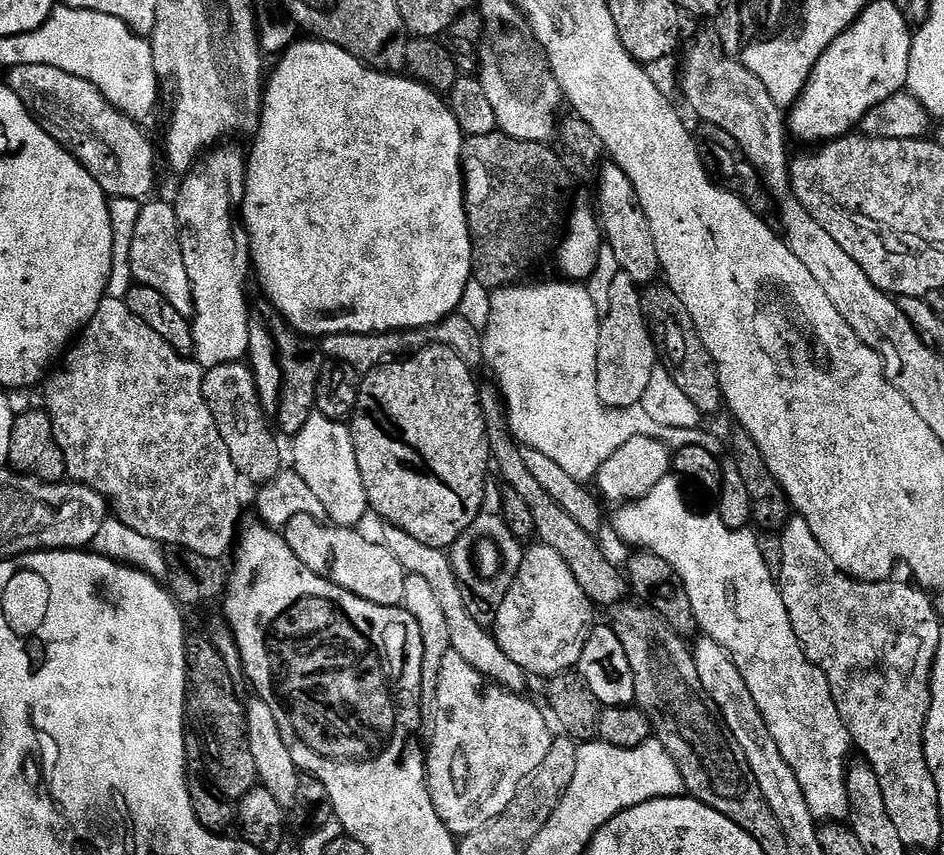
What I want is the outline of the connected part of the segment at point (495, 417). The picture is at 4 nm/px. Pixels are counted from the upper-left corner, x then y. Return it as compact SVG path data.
M492 386L481 387L480 405L488 427L488 447L491 459L494 461L495 471L497 468L501 478L505 480L503 483L516 491L526 501L526 506L530 506L534 514L534 526L539 543L550 546L550 550L558 550L562 562L570 566L570 574L578 578L578 586L582 586L582 590L593 605L615 606L621 603L627 597L624 595L630 592L625 573L621 569L619 572L608 561L607 554L600 549L600 544L596 541L597 537L591 532L582 530L582 526L578 526L578 522L574 522L574 518L570 518L570 514L566 514L566 510L562 510L562 506L558 506L558 502L554 502L554 498L550 498L550 494L546 494L546 490L542 490L542 486L538 486L538 482L531 476L526 462L522 462L521 445L508 426L506 409L499 391Z

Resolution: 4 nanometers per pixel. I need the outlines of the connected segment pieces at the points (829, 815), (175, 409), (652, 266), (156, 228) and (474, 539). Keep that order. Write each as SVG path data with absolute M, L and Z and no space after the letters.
M676 478L658 482L641 500L619 505L615 509L616 517L613 520L611 517L610 528L612 524L617 538L625 540L629 549L653 552L662 562L674 566L686 586L686 594L690 594L690 606L694 606L699 631L714 638L734 658L742 678L746 678L746 686L750 686L750 694L754 694L754 702L758 702L758 710L762 710L762 718L766 718L770 734L774 734L774 742L778 742L778 750L782 750L782 758L790 762L790 770L794 770L798 786L806 794L810 814L814 814L817 822L847 821L848 755L854 752L852 736L846 722L842 722L842 714L838 714L838 706L830 694L830 682L826 682L822 669L808 661L794 634L794 626L790 626L786 602L782 602L777 577L766 566L766 558L762 558L757 533L728 528L716 514L699 516L691 512L680 487L681 481Z
M105 298L98 306L92 321L84 327L84 331L80 333L75 343L67 349L62 363L51 373L42 404L50 422L53 423L54 438L57 439L58 446L65 455L67 475L75 483L84 484L90 490L102 494L108 501L111 511L122 522L126 522L130 530L138 530L138 534L146 534L146 538L154 538L159 544L165 546L194 550L194 554L220 560L227 552L229 555L233 551L238 540L238 529L241 527L240 484L242 485L242 477L234 466L234 458L230 458L230 450L226 450L226 442L222 442L222 434L214 422L214 414L210 414L210 406L204 397L204 373L205 369L201 368L195 359L178 355L170 346L166 346L166 342L162 342L162 338L158 338L158 334L154 334L154 330L150 330L150 326L146 326L146 322L134 318L134 314L130 314L125 301Z
M605 162L600 166L596 186L595 203L598 205L602 236L607 248L614 250L614 258L618 258L620 270L630 274L630 278L634 278L636 284L651 285L661 275L662 269L658 258L658 246L654 246L654 234L638 202L634 182L626 178L626 174L618 165Z
M152 198L141 207L138 227L134 229L134 242L130 246L130 270L136 284L150 286L158 290L178 314L189 318L196 315L194 310L194 290L190 286L190 274L186 274L186 261L182 259L180 245L180 223L175 207L164 200Z
M481 514L478 519L456 539L450 549L452 569L460 583L462 598L466 598L466 610L474 622L491 626L496 620L496 611L502 606L518 570L522 566L525 549L507 548L504 540L513 539L512 531L504 525L503 515Z

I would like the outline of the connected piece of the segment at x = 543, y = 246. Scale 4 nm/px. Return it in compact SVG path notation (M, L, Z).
M499 130L465 139L462 171L464 173L464 209L472 243L472 275L489 290L513 287L527 277L524 275L535 264L542 263L547 256L549 259L550 253L561 239L562 229L566 224L566 213L570 208L569 174L562 166L559 156L548 144L510 138L505 132Z

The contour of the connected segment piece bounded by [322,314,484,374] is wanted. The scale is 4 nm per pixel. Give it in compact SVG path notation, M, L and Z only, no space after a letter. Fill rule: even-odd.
M459 314L448 316L443 322L435 324L432 328L413 328L405 330L397 336L386 332L377 332L374 336L339 332L333 336L323 337L322 352L329 361L348 365L359 374L367 374L373 368L378 368L385 363L386 358L395 357L397 355L397 353L395 354L396 348L400 351L400 354L404 354L409 350L426 348L430 344L441 344L450 350L454 350L454 354L458 354L458 358L462 358L462 362L466 362L469 368L473 370L479 369L478 366L481 367L484 364L484 337L482 332L470 326L470 323L466 322L466 318Z

